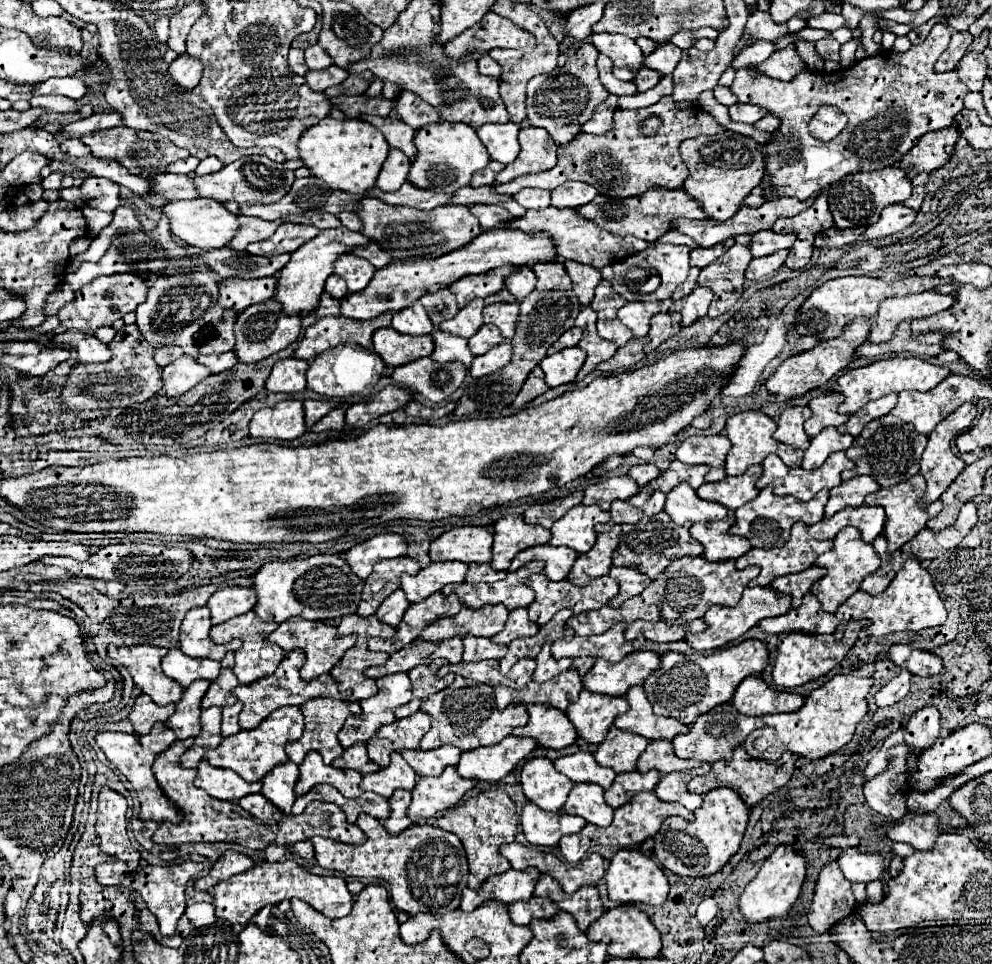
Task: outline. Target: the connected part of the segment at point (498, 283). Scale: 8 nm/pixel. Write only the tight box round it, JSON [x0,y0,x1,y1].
[450,266,520,308]

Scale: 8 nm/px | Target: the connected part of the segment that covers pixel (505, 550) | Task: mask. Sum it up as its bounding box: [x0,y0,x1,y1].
[492,514,550,572]

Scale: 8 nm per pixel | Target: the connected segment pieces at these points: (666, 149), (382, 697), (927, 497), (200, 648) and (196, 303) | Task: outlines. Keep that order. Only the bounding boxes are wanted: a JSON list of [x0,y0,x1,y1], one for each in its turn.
[[494,96,726,198],[338,674,412,748],[920,404,976,504],[180,606,242,660],[136,266,238,358]]

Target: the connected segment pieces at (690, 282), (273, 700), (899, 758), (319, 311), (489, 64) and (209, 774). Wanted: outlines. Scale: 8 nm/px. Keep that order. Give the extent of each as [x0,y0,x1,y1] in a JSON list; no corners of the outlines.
[[672,268,700,300],[234,650,340,730],[864,744,912,822],[316,294,340,318],[478,54,502,78],[194,760,262,802]]

